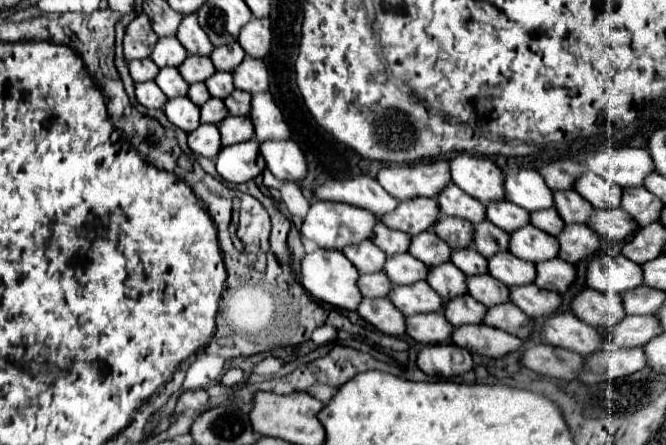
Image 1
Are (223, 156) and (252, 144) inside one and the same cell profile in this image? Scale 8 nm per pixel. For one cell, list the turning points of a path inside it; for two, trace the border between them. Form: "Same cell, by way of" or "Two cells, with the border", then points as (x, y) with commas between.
Same cell, by way of (238, 155)

